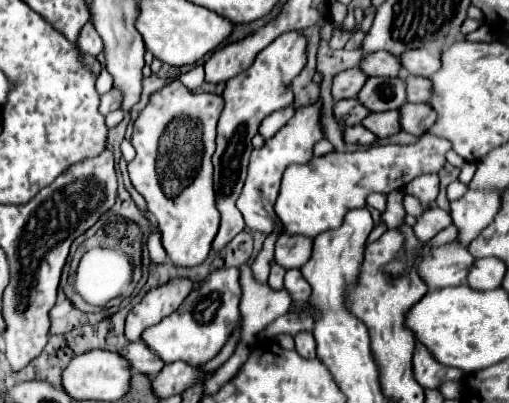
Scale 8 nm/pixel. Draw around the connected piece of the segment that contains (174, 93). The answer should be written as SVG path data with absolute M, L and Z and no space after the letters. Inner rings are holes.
M173 80L163 90L151 94L147 106L133 122L131 142L137 154L135 154L135 160L129 164L129 176L133 186L143 194L147 202L147 210L159 222L163 248L171 258L171 262L177 266L201 264L207 258L211 250L211 242L219 230L219 210L215 204L211 156L215 152L215 128L217 128L221 110L223 110L221 96L211 92L191 92L179 80Z

